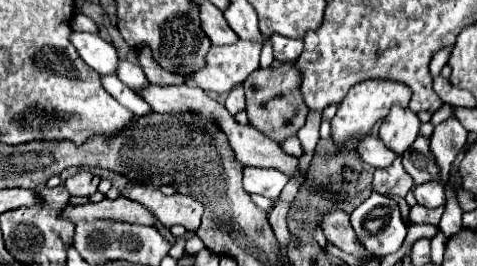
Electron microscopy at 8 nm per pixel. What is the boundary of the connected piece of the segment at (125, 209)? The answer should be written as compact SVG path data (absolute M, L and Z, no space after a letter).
M117 197L113 201L103 199L101 203L85 203L85 205L67 205L67 209L63 209L63 219L69 219L73 223L79 221L97 221L97 219L117 219L117 221L127 221L127 223L139 223L139 225L151 225L157 231L161 231L161 235L167 239L169 245L175 245L175 235L171 235L171 231L167 227L161 225L161 221L145 207L141 207L137 201L125 199L125 197Z

